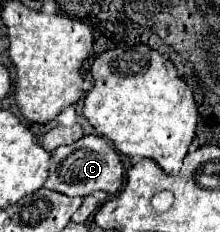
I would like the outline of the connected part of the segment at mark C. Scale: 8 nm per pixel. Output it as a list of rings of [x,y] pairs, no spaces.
[[[84,135],[72,145],[58,147],[54,153],[54,165],[50,167],[50,177],[44,187],[64,193],[68,197],[86,197],[94,191],[106,191],[110,195],[118,193],[124,179],[124,167],[118,151],[100,135]]]

